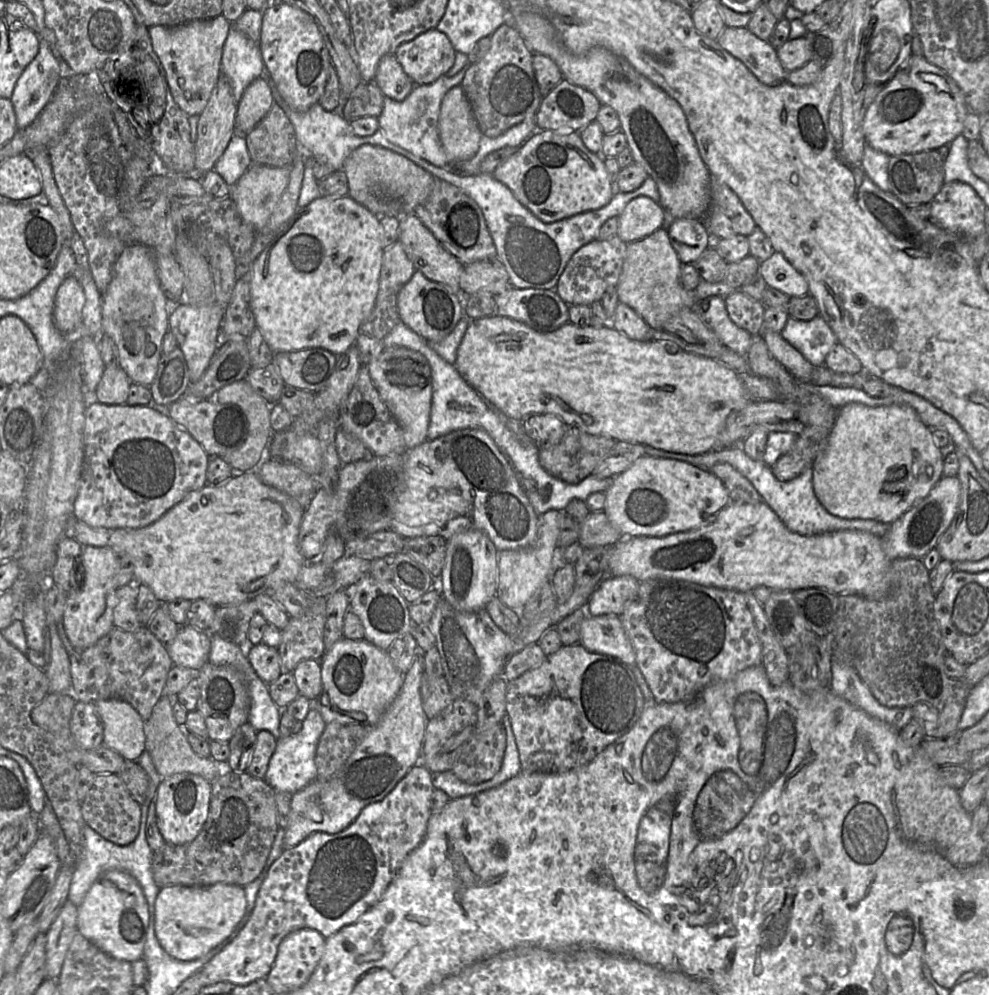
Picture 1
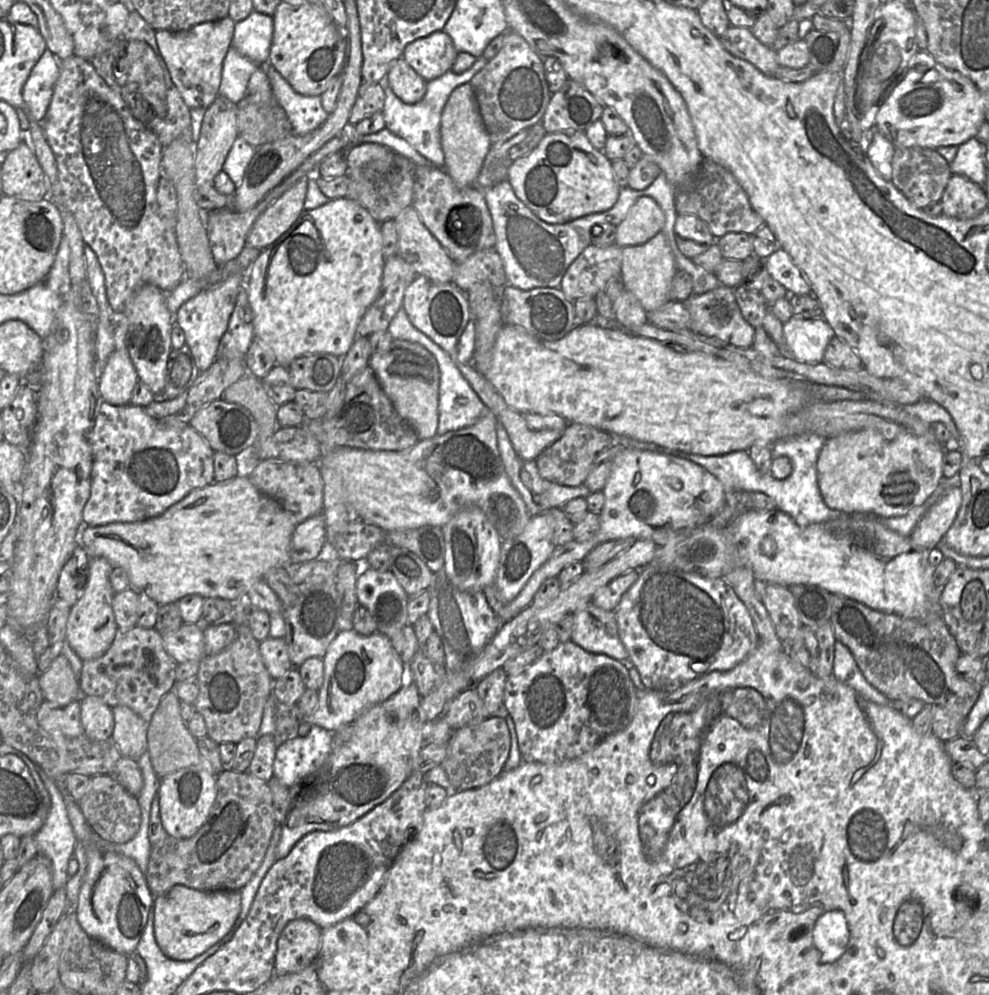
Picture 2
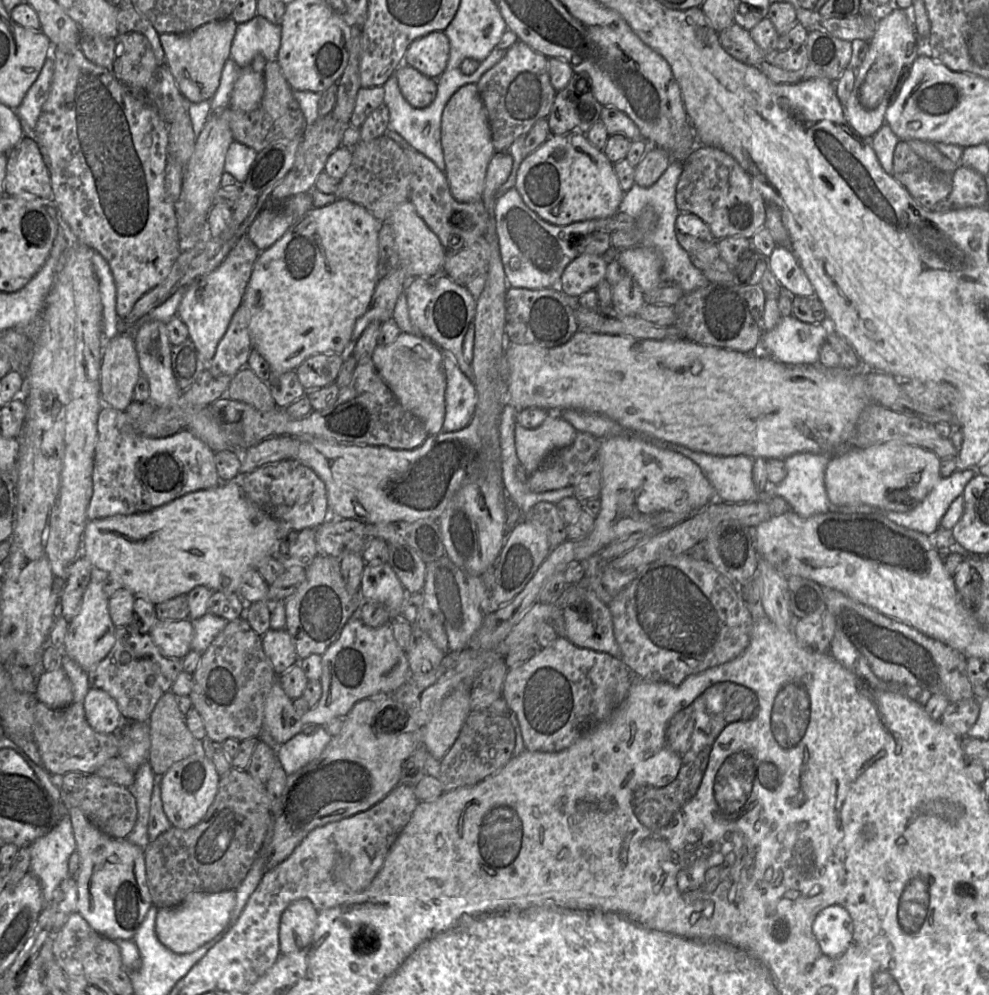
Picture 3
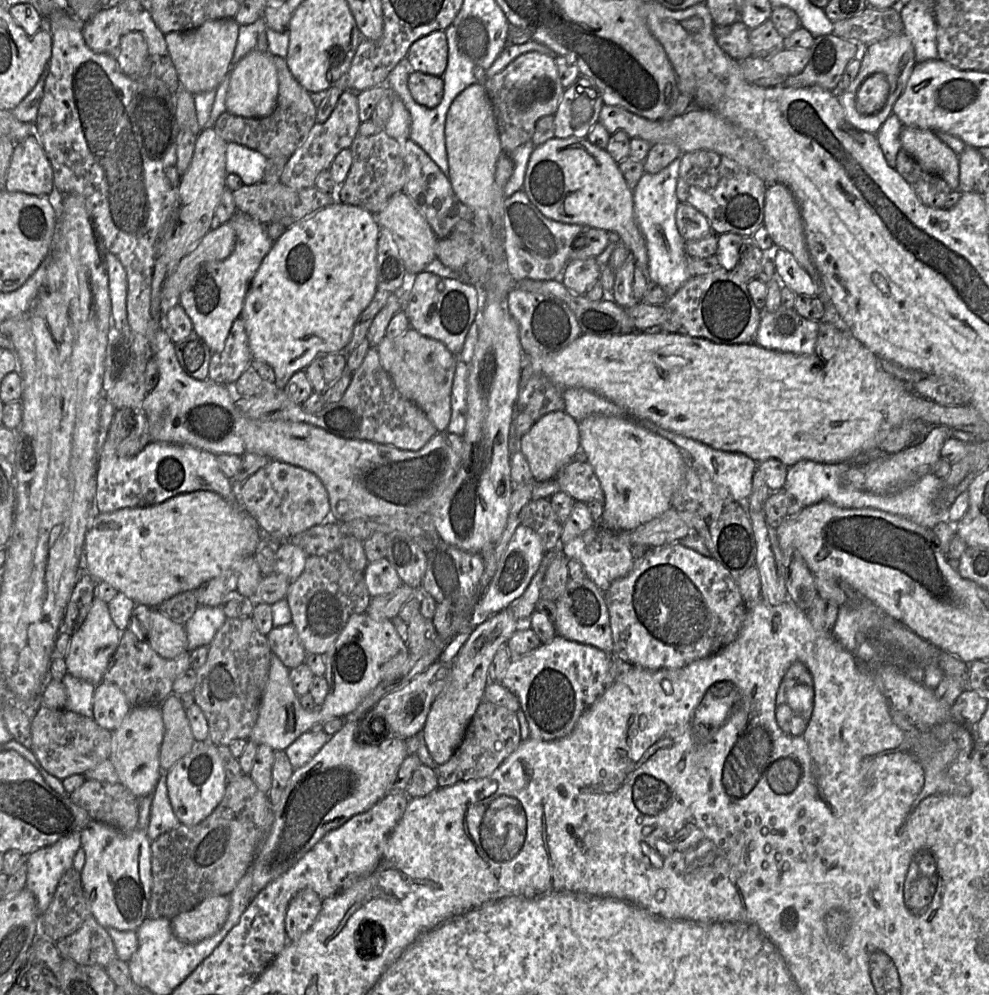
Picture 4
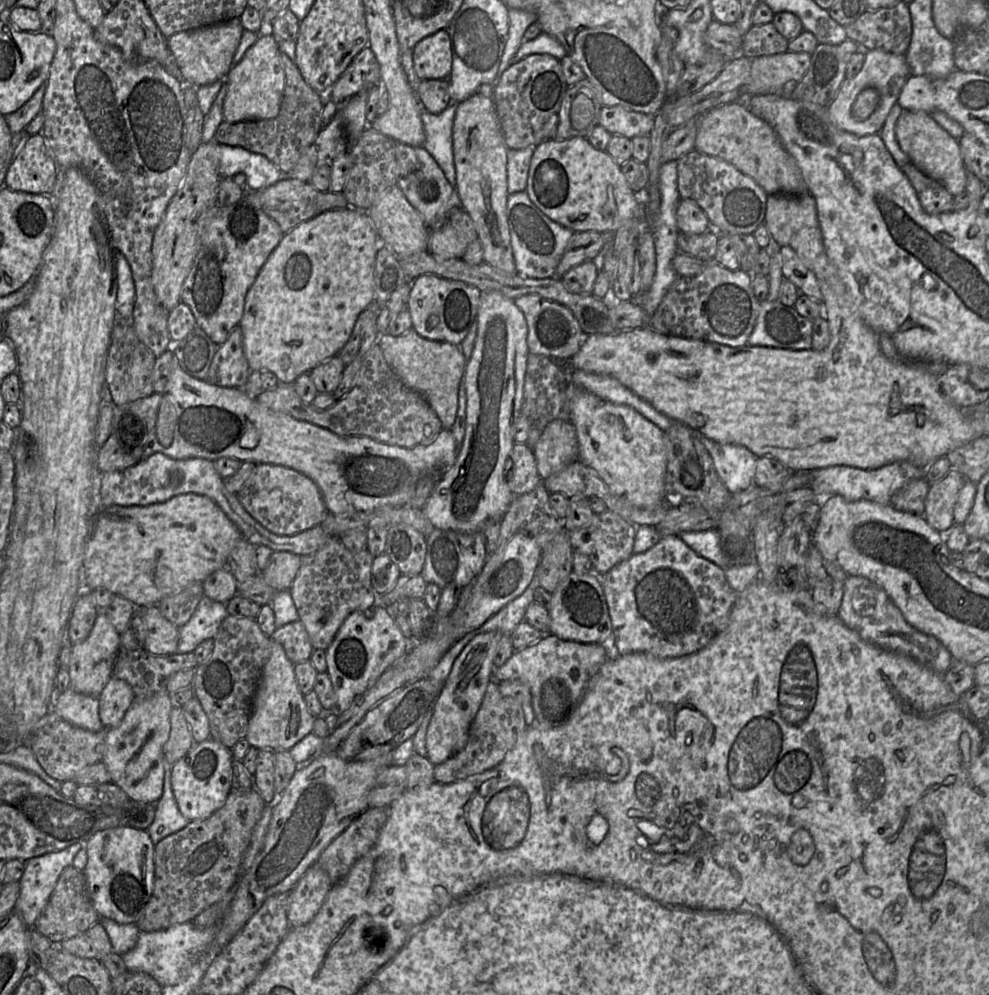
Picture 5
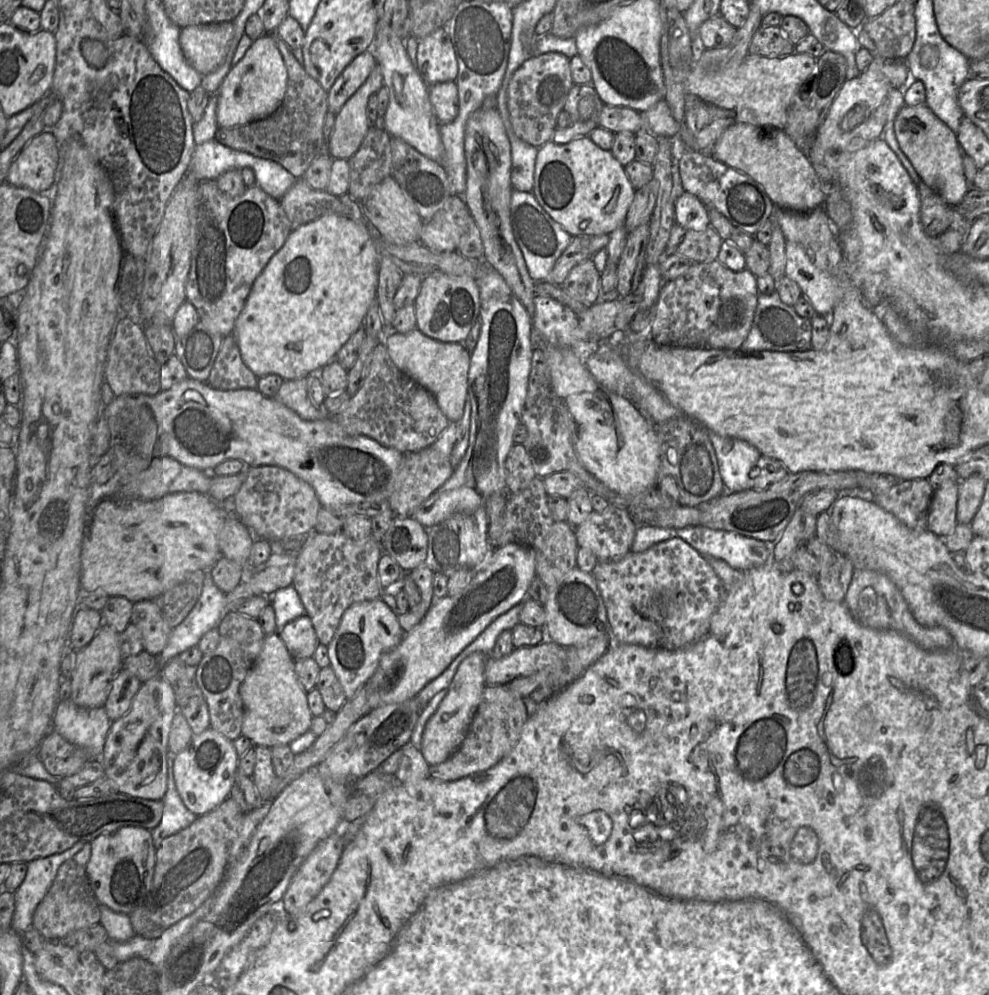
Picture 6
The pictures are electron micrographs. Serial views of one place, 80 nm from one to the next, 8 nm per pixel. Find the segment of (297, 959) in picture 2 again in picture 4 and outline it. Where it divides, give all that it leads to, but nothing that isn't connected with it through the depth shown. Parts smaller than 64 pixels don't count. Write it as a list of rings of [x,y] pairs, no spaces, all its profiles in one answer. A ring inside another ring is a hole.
[[[312,889],[299,891],[290,901],[284,919],[289,942],[298,940],[315,922],[323,899]]]

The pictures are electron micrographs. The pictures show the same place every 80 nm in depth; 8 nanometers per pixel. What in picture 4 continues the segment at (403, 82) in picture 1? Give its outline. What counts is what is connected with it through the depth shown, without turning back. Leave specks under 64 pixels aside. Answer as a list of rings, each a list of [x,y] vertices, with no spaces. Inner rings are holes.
[[[412,71],[408,76],[407,85],[415,102],[426,108],[436,107],[443,98],[442,77]]]

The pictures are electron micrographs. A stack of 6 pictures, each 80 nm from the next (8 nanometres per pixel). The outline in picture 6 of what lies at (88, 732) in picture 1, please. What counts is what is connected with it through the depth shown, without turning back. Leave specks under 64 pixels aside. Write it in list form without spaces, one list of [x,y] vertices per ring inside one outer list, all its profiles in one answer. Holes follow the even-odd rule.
[[[123,669],[114,677],[111,690],[103,706],[112,722],[128,712],[132,699],[141,685],[137,677]]]

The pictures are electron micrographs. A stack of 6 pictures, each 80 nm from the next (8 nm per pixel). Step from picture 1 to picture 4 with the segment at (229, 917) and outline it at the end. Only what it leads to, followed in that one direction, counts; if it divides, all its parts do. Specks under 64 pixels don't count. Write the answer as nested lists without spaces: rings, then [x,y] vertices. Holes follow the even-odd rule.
[[[229,896],[206,898],[171,921],[173,934],[186,943],[198,943],[215,935],[224,925],[230,908]]]

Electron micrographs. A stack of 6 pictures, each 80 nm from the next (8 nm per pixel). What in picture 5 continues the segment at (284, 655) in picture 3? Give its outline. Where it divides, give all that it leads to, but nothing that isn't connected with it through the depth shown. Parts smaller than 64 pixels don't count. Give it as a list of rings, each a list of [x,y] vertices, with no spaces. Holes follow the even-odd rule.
[[[300,620],[276,628],[271,639],[283,646],[286,656],[294,665],[309,660],[314,650]]]

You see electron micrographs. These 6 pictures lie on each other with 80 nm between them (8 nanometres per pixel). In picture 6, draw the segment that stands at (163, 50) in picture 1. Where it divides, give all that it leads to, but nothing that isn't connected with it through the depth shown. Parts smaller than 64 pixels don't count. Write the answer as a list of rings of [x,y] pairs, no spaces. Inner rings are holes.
[[[231,21],[181,28],[179,43],[185,60],[202,76],[213,72],[224,61],[233,33]]]

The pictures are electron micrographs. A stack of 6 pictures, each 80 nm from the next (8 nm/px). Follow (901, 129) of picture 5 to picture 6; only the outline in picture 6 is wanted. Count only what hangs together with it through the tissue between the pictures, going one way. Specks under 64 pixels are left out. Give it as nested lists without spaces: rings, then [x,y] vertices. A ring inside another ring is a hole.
[[[926,103],[904,105],[898,112],[894,131],[897,142],[921,180],[949,205],[956,206],[970,189],[963,168],[963,153],[954,133]]]

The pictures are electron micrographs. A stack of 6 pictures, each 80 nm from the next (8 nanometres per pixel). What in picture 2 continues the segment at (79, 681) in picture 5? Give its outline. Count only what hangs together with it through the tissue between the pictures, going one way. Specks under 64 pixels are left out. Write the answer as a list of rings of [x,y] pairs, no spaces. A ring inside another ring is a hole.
[[[89,558],[88,578],[85,588],[69,611],[66,624],[66,640],[82,661],[95,659],[103,655],[111,646],[118,628],[112,610],[112,600],[115,592],[109,580],[111,570],[112,565],[106,558]]]

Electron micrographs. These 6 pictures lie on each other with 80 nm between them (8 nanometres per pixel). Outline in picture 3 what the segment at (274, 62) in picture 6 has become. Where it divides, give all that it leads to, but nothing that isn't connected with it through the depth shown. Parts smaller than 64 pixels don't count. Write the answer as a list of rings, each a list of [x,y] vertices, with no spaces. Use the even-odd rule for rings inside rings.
[[[249,67],[242,68],[234,83],[230,98],[230,105],[235,109],[250,112],[255,110],[264,93],[264,76]]]

